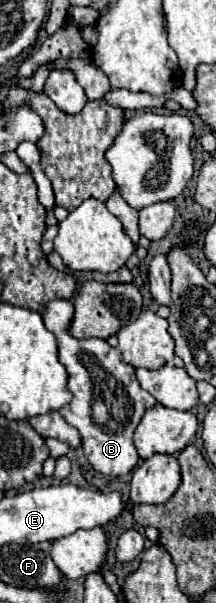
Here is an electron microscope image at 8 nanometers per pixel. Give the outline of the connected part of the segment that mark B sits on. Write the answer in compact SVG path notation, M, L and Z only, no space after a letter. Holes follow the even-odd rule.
M50 301L48 307L46 307L46 313L44 313L44 325L56 335L58 339L58 357L60 357L60 363L66 367L68 371L68 391L72 393L72 401L68 405L64 405L60 409L62 417L66 419L68 425L76 427L82 435L82 449L84 449L84 455L88 459L88 463L92 465L94 471L98 471L100 475L128 475L140 461L138 453L136 453L136 447L132 443L132 435L134 435L134 429L138 427L142 415L146 409L154 407L156 405L156 399L144 391L136 379L136 369L128 363L122 363L120 361L120 351L116 347L110 347L104 339L74 339L70 335L70 323L72 323L72 315L74 315L74 305L72 301ZM96 389L100 389L100 399L106 401L106 399L112 399L112 421L110 425L96 425L94 419L92 419L92 405L94 405L94 399L96 399Z

